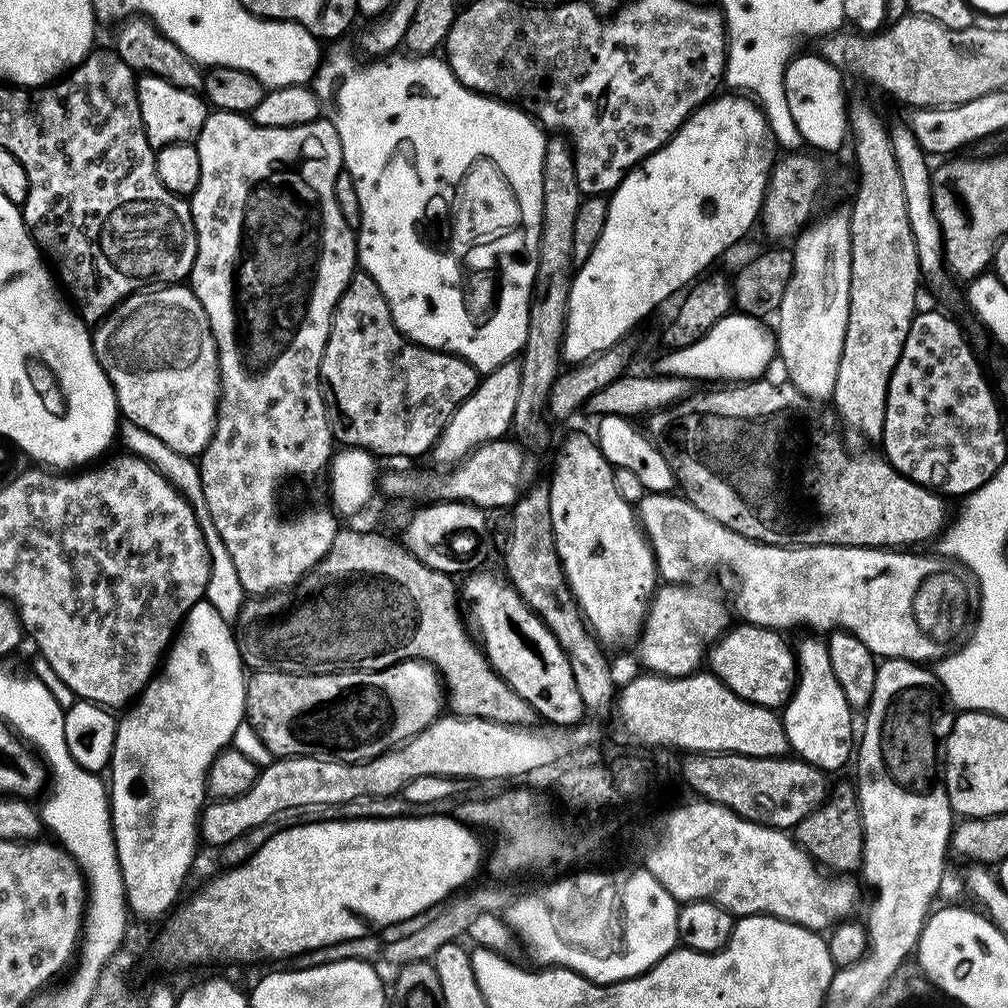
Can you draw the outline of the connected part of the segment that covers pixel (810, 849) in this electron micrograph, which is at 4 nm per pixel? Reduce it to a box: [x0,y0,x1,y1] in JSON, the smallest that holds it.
[794,783,864,874]

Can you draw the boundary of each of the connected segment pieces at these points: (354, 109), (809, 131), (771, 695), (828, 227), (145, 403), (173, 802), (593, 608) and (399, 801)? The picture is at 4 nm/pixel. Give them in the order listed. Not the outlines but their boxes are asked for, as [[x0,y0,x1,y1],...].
[[310,52,546,374],[784,55,849,152],[706,622,798,710],[776,214,852,402],[92,286,220,457],[110,598,247,921],[547,432,658,649],[219,796,414,866]]

